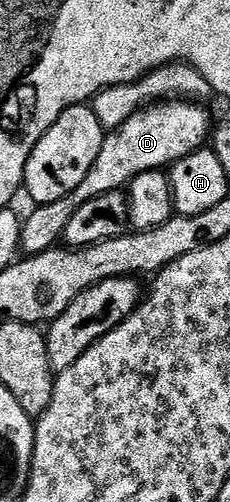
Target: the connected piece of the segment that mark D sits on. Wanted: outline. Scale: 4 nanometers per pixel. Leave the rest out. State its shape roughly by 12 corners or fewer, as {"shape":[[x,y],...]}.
{"shape":[[143,107],[102,142],[69,195],[24,219],[24,255],[61,239],[82,205],[204,147],[208,112]]}

